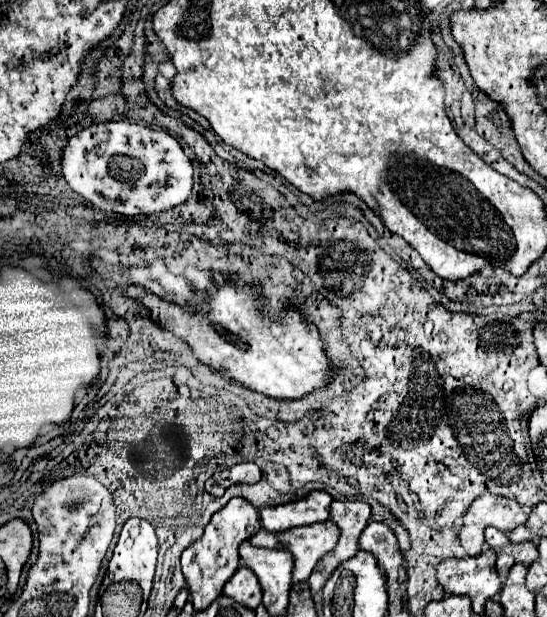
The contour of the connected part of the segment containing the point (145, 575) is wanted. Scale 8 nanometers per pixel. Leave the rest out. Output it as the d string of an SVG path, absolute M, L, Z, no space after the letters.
M131 517L125 521L117 547L113 551L113 557L109 561L109 577L105 577L99 589L99 596L101 596L105 589L112 583L119 583L119 581L135 581L139 583L139 587L145 591L145 595L149 595L151 591L151 581L153 581L153 573L155 573L155 561L157 561L157 537L155 537L155 529L149 521L145 519L137 519Z

